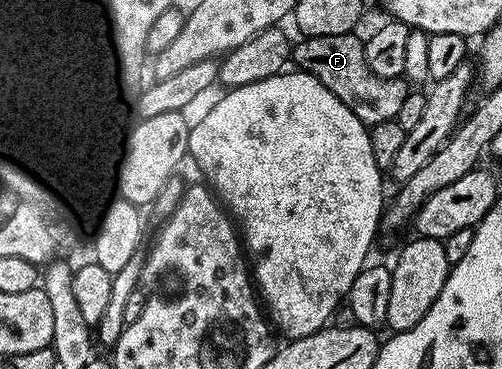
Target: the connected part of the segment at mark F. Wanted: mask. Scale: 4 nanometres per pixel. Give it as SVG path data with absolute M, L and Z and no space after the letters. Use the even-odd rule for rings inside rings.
M354 32L345 34L317 35L316 37L306 37L296 40L291 50L291 61L294 62L302 72L313 75L357 119L361 119L364 125L370 127L377 123L393 121L397 111L401 111L401 103L405 103L405 95L409 91L409 85L403 77L385 79L381 75L373 75L369 71L369 63L365 63L363 58L363 47L360 38Z

